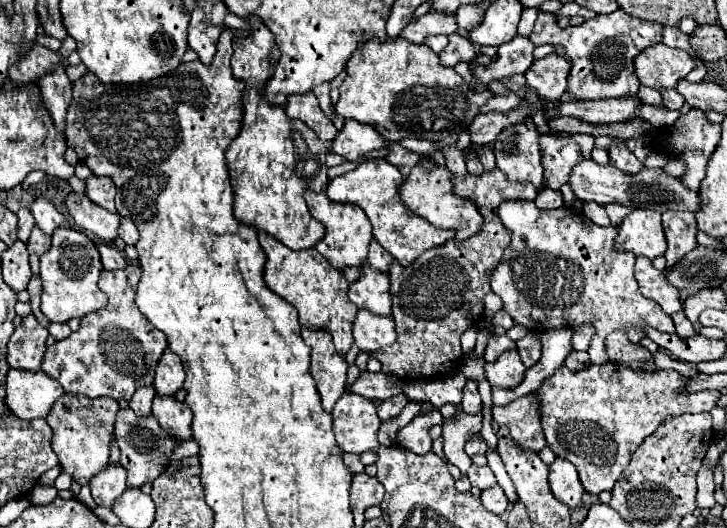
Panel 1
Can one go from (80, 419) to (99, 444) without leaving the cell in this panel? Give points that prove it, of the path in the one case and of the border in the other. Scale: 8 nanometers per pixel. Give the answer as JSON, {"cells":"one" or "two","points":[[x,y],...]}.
{"cells":"one","points":[[85,434]]}

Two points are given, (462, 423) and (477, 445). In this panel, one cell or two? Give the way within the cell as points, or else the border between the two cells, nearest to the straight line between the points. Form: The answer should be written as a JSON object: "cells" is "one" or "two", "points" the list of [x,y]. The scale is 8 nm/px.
{"cells":"two","points":[[472,457],[470,457],[466,453],[465,446],[467,445],[467,442],[472,437],[474,437],[474,435],[480,434]]}

